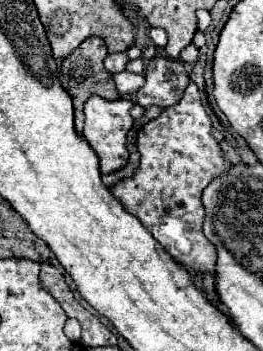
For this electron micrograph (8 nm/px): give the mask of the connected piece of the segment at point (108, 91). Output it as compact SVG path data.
M93 36L93 38L87 38L81 42L81 46L77 46L65 60L63 60L63 66L67 66L69 70L63 70L63 74L59 76L59 82L65 86L65 90L69 92L69 96L73 98L73 106L75 106L75 132L81 134L83 132L83 106L85 102L97 94L105 100L117 100L119 94L115 90L115 84L113 84L113 76L103 68L103 60L107 56L107 48L103 44L101 38Z

